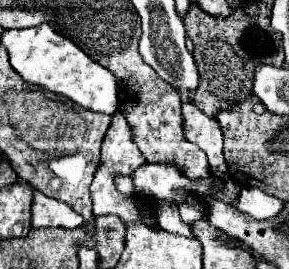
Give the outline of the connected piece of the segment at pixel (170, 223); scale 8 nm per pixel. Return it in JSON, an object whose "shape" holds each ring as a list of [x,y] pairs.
{"shape":[[[159,202],[159,226],[171,234],[179,234],[179,236],[189,236],[195,238],[195,232],[191,230],[191,224],[185,224],[179,218],[177,206],[169,204],[169,202]]]}

